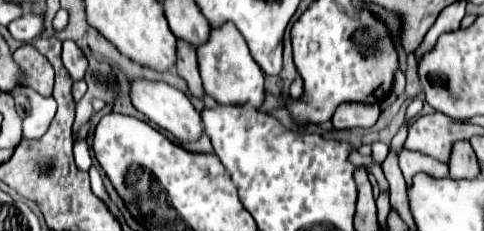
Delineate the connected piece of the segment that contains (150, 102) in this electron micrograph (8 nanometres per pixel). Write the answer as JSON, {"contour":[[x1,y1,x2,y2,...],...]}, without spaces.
{"contour":[[131,79,129,95,131,95,131,103,135,105,135,109,139,113,149,117,149,121,157,123,161,129,167,129,177,141,195,141,203,133,201,115,195,111,195,107,191,105,189,97,183,91,171,87,171,85,163,83,163,81]]}

